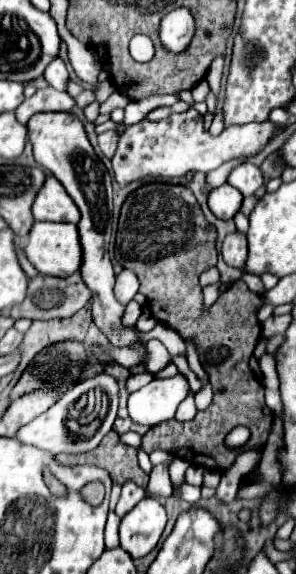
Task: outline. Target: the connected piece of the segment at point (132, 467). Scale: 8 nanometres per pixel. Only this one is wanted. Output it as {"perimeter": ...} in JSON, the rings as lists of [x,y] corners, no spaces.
{"perimeter":[[[108,434],[100,446],[92,452],[86,454],[78,454],[78,456],[66,456],[60,454],[56,456],[56,462],[60,464],[68,464],[68,466],[76,466],[76,464],[94,464],[104,468],[114,484],[124,484],[128,480],[132,480],[134,484],[138,484],[140,488],[146,488],[146,474],[140,470],[140,466],[136,464],[136,454],[138,450],[132,446],[120,446],[118,436],[116,434]]]}

